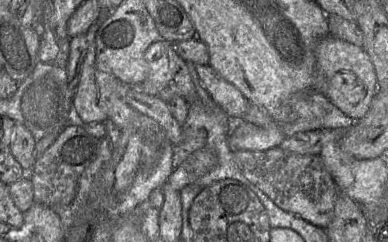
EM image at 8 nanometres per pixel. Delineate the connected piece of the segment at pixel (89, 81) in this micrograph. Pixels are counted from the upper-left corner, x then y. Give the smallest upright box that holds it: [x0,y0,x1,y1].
[73,40,108,123]

